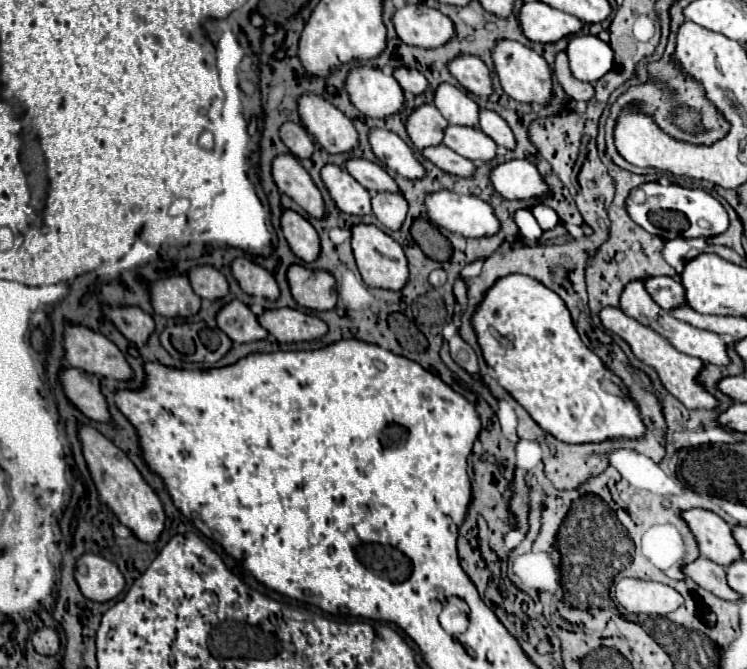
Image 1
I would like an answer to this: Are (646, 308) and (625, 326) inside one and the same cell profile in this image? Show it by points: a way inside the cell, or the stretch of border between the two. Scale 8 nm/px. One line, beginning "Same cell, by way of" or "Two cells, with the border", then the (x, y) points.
Two cells, with the border (619, 306), (623, 313), (638, 319), (639, 323), (650, 327), (653, 331), (659, 332), (665, 339), (671, 342), (675, 349), (681, 351)

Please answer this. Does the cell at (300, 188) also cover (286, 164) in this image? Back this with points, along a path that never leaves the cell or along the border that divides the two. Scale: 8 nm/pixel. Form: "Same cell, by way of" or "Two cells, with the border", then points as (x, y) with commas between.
Same cell, by way of (299, 188)

